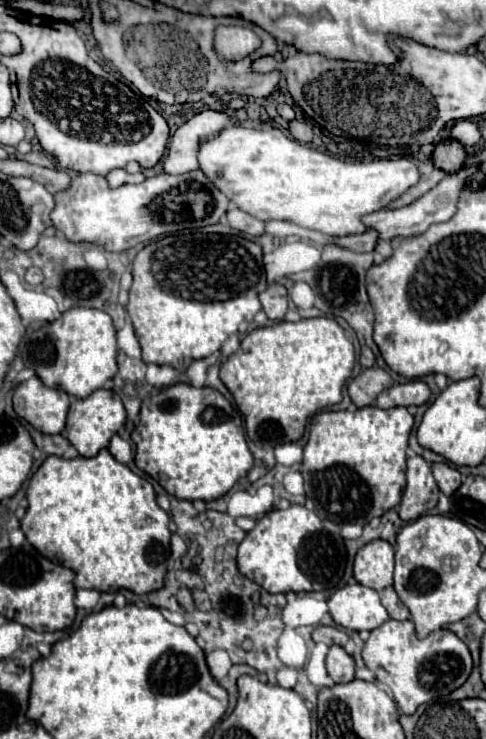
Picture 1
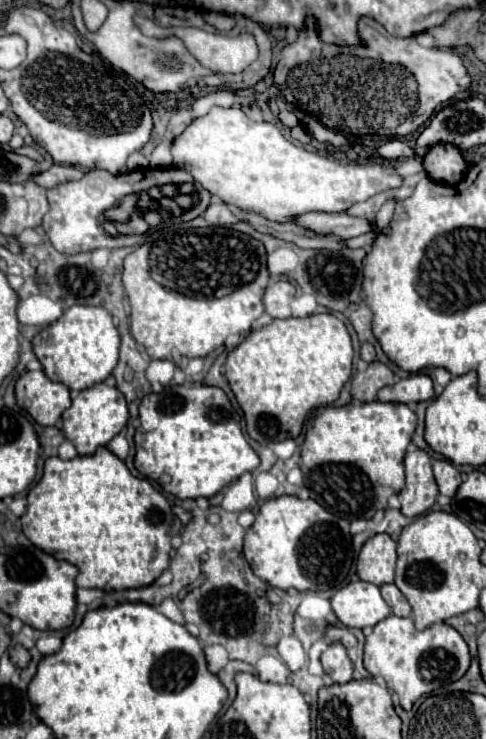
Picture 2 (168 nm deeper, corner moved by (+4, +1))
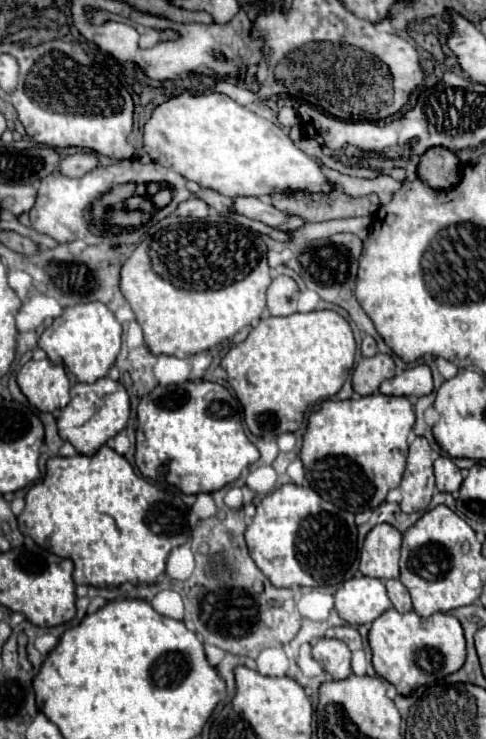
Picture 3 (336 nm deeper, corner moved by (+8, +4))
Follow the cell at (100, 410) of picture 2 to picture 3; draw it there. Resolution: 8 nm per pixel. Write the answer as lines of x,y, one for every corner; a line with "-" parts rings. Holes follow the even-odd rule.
101,377
95,383
77,383
71,389
71,401
57,419
59,435
63,441
69,441
79,453
93,455
99,451
101,445
105,445
111,437
115,437
119,431
127,427
131,413
129,405
129,395
119,381

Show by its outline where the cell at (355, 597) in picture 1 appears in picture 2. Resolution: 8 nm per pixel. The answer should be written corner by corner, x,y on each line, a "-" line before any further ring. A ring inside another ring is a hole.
363,580
343,586
331,598
331,608
337,614
339,622
349,628
375,626
391,614
391,608
381,598
379,588

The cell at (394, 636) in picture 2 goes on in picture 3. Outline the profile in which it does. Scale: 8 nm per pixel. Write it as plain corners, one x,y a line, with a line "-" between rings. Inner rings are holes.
387,609
373,621
369,629
369,645
373,649
373,667
377,675
395,685
401,695
409,695
421,685
445,679
465,663
463,627
457,617
447,613
435,613
423,619
415,611
399,613

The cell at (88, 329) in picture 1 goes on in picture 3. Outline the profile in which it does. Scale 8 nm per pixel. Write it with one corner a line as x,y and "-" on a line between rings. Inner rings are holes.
79,303
67,307
61,317
57,317
51,327
47,327
39,339
39,347
45,349
53,363
63,365
77,381
95,383
105,377
115,363
121,349
121,325
115,315
103,303

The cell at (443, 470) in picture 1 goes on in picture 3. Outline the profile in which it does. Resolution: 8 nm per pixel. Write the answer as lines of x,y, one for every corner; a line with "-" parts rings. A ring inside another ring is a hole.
449,457
435,459
435,479
437,479
437,489
445,493
457,493
463,483
461,469

